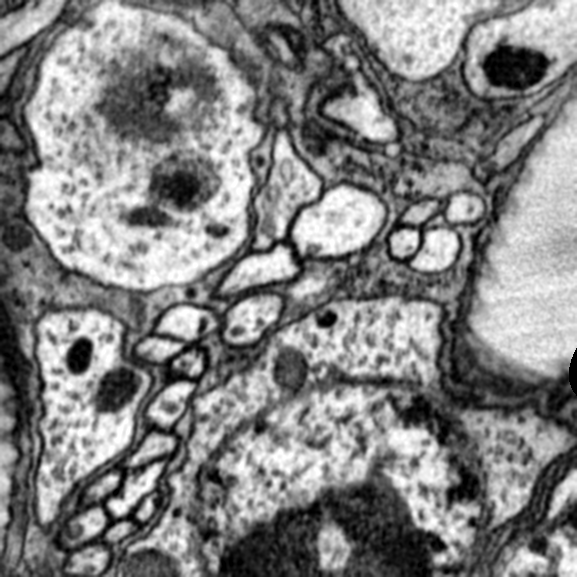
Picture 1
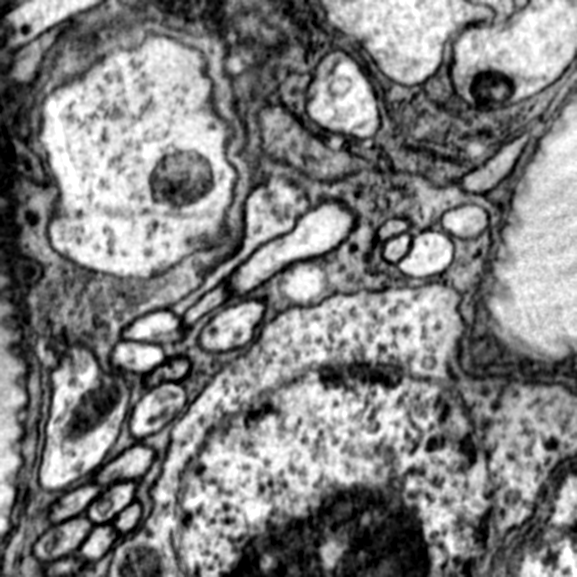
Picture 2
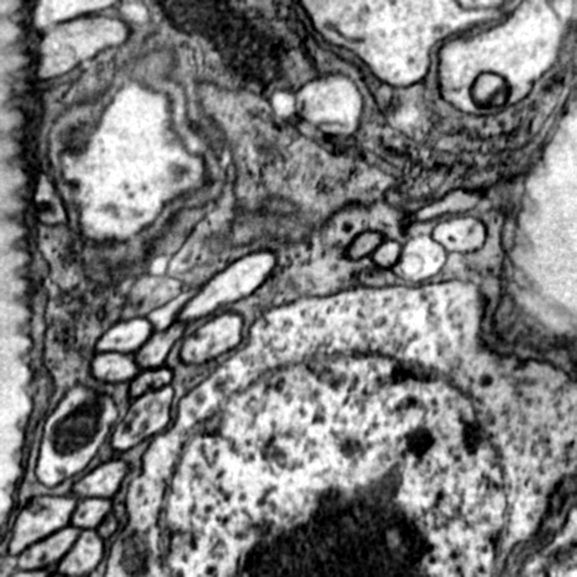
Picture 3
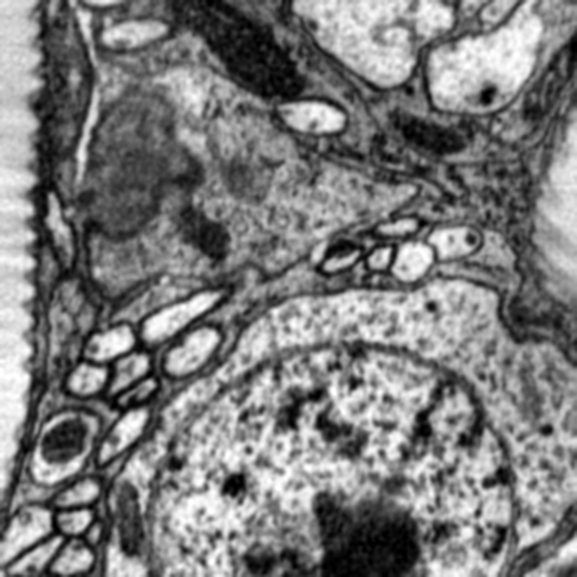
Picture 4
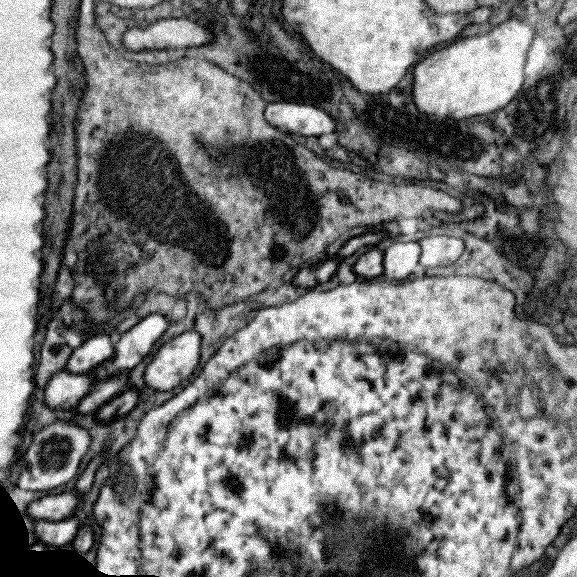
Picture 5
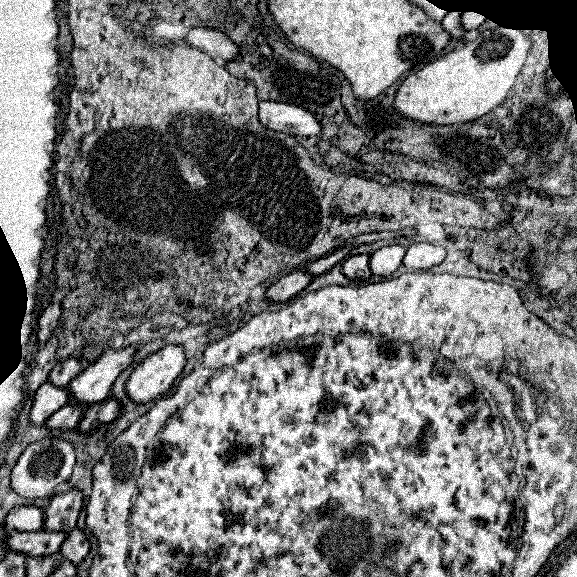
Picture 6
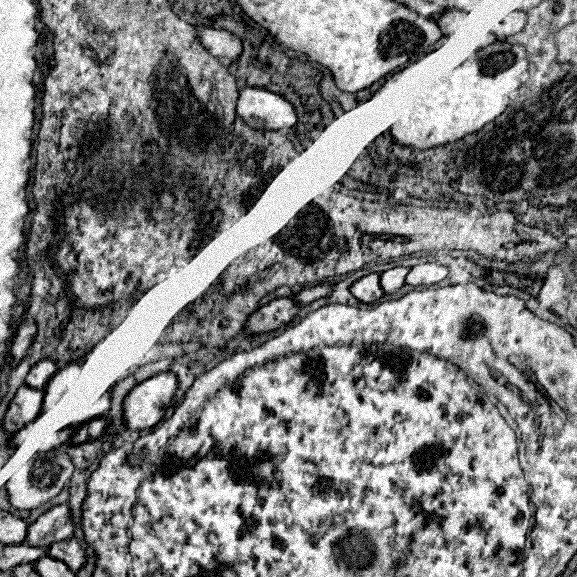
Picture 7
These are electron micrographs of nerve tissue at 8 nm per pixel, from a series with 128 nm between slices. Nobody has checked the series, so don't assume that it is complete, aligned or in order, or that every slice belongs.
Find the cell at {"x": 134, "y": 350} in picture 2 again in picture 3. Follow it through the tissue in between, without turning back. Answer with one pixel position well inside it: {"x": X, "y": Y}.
{"x": 115, "y": 367}

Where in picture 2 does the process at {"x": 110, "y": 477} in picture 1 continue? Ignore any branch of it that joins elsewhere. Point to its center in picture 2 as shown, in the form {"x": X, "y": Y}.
{"x": 76, "y": 503}

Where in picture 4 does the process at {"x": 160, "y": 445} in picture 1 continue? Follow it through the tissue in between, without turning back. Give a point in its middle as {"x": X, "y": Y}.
{"x": 85, "y": 492}

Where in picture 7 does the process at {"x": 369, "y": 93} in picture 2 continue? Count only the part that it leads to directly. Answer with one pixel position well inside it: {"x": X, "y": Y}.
{"x": 261, "y": 109}

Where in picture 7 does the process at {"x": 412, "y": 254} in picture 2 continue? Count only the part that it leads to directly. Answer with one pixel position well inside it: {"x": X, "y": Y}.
{"x": 392, "y": 281}

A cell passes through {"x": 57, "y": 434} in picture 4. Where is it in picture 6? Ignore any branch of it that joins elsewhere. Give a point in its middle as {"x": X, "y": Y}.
{"x": 44, "y": 465}

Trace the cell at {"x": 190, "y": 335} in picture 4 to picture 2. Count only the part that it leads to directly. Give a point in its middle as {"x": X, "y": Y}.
{"x": 233, "y": 328}

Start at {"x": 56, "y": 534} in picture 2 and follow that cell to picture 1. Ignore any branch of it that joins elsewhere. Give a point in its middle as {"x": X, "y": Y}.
{"x": 90, "y": 524}

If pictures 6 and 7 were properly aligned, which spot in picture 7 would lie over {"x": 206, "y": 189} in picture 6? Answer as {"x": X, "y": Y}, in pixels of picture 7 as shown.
{"x": 197, "y": 180}

